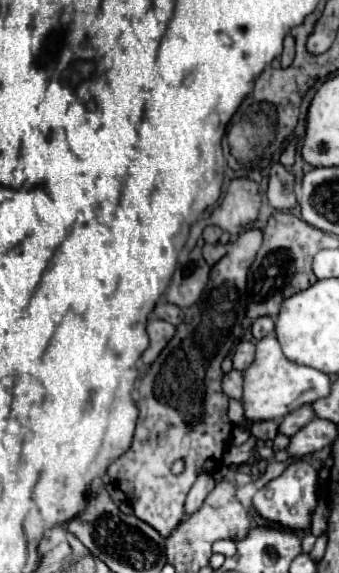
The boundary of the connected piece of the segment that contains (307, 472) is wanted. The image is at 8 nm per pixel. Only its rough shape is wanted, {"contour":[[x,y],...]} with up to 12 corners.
{"contour":[[296,459],[252,499],[284,529],[310,529],[318,471]]}

